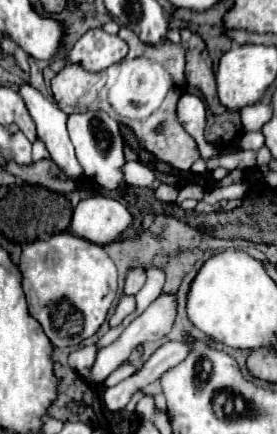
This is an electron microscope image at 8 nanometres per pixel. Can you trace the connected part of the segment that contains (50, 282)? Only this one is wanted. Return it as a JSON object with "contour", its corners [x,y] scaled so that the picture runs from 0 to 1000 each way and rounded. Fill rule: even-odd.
{"contour":[[[202,537],[166,555],[76,569],[72,624],[116,730],[152,749],[195,800],[282,800],[383,735],[419,684],[419,611],[361,565],[260,537]]]}

